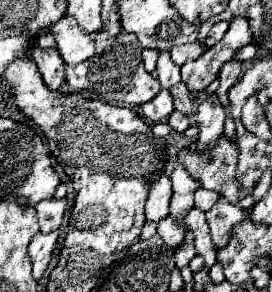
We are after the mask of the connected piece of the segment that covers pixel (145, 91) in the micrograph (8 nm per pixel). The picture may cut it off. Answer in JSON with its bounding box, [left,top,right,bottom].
[65,31,161,109]

